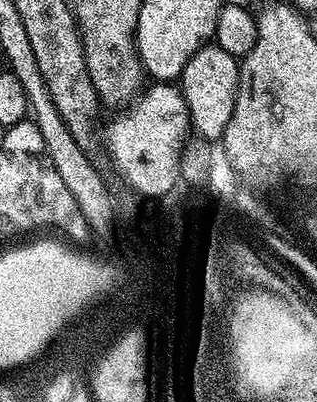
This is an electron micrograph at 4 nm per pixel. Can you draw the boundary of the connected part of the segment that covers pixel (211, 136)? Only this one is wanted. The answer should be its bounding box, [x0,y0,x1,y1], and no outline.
[178,43,240,143]

